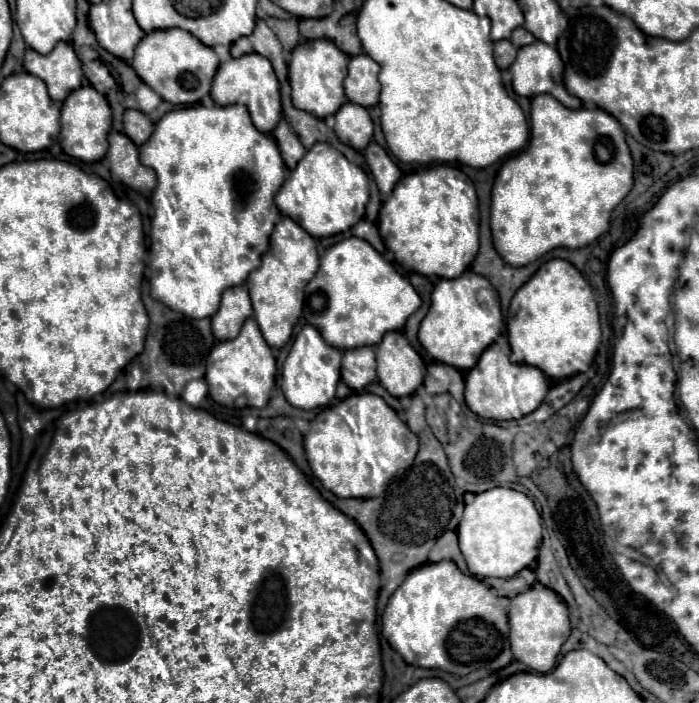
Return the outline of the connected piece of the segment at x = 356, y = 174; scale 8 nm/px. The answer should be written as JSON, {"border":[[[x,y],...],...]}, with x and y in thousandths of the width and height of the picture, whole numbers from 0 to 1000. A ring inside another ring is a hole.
{"border":[[[449,205],[438,222],[426,230],[423,242],[409,253],[392,290],[406,307],[415,307],[426,316],[443,336],[464,339],[501,327],[509,316],[521,310],[521,296],[526,287],[526,250],[524,245],[498,230],[481,211],[472,205]]]}

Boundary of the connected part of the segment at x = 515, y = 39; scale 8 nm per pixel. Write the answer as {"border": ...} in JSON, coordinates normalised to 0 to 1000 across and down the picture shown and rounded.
{"border":[[[738,40],[735,46],[732,46],[732,63],[738,65],[738,68],[744,68],[744,65],[753,65],[753,63],[761,63],[767,54],[764,51],[758,51],[758,46],[753,46],[753,40]]]}

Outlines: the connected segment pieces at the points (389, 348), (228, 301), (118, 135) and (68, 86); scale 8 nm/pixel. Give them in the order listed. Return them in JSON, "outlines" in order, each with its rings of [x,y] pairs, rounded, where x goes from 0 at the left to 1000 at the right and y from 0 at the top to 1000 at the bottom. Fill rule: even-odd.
{"outlines":[[[[555,472],[536,492],[539,538],[567,566],[587,563],[607,541],[607,515],[575,472]]],[[[351,401],[318,418],[315,441],[303,450],[303,472],[312,484],[332,484],[340,478],[352,452],[363,452],[363,438]]],[[[157,188],[157,211],[152,228],[157,233],[157,248],[166,259],[215,279],[223,265],[223,248],[217,239],[200,233],[197,211],[175,188]]],[[[83,60],[80,68],[66,80],[40,68],[34,97],[37,102],[63,114],[72,139],[83,145],[94,142],[94,137],[117,119],[117,94],[103,71],[103,63],[97,60]]]]}

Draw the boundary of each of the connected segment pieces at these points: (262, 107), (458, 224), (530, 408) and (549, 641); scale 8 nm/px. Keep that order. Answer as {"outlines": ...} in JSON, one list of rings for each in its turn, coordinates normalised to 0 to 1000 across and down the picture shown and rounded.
{"outlines":[[[[349,77],[343,83],[332,83],[320,91],[315,91],[312,105],[303,117],[303,142],[312,151],[329,151],[329,148],[349,148],[361,165],[363,179],[383,191],[395,182],[395,176],[403,168],[403,151],[401,151],[401,128],[398,128],[398,114],[392,105],[389,91],[372,80],[372,77]]],[[[644,233],[581,248],[549,287],[541,327],[569,376],[627,395],[655,395],[684,361],[684,284],[675,256]]],[[[704,489],[684,518],[667,535],[667,575],[687,595],[698,597],[744,597],[747,592],[764,586],[784,560],[784,538],[775,526],[755,518],[730,515],[727,489]]],[[[767,828],[758,839],[730,853],[727,881],[727,910],[735,936],[761,953],[787,956],[795,947],[804,916],[815,905],[815,879],[807,853],[793,839]]]]}

